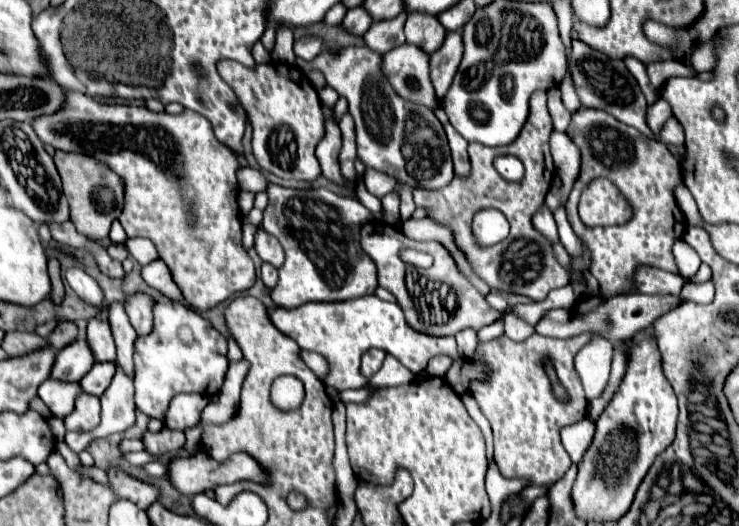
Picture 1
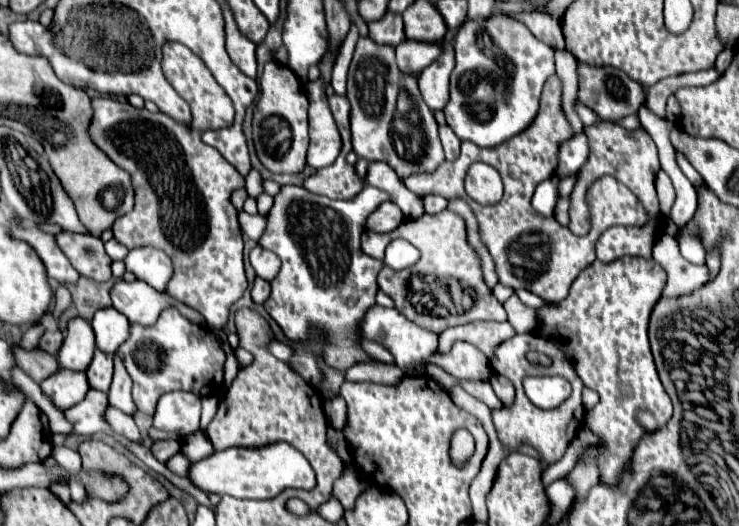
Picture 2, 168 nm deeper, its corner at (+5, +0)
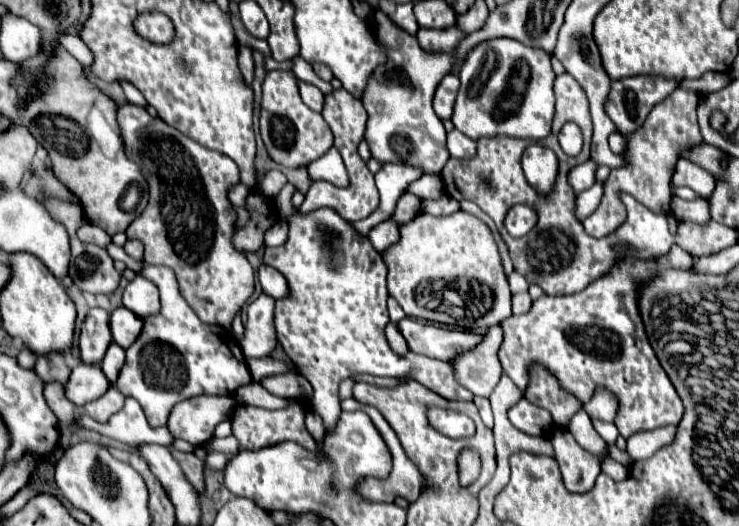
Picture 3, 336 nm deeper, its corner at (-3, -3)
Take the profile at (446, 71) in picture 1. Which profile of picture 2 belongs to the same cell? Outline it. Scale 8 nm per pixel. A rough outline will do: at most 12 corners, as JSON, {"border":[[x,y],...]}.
{"border":[[445,36],[441,58],[419,74],[419,90],[431,110],[449,102],[449,74],[455,66]]}

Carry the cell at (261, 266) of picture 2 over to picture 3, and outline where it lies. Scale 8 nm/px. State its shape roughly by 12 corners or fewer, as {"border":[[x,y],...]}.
{"border":[[265,263],[259,267],[263,293],[281,299],[289,293],[285,277]]}

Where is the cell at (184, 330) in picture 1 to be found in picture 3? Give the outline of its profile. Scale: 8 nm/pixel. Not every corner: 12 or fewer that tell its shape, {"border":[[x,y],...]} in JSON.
{"border":[[143,261],[143,319],[117,389],[149,423],[251,381],[227,331],[203,327],[171,267]]}

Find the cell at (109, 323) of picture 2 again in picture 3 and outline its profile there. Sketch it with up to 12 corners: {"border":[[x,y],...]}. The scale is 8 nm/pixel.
{"border":[[129,309],[111,313],[111,335],[127,349],[143,321]]}

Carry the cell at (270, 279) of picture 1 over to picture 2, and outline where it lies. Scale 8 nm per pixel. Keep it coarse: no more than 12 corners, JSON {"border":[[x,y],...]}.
{"border":[[255,278],[251,298],[263,304],[271,294],[271,284]]}

